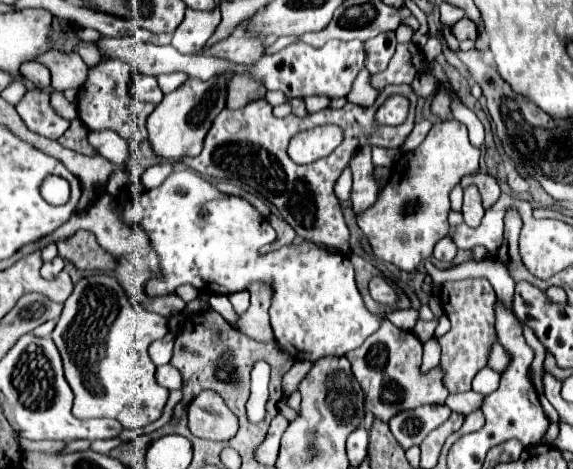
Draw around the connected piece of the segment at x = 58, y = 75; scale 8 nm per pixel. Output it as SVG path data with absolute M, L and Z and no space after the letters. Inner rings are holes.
M50 50L40 54L36 62L44 64L52 72L52 88L54 90L68 90L68 88L80 88L84 84L88 66L80 58L78 52L60 52L60 50Z

